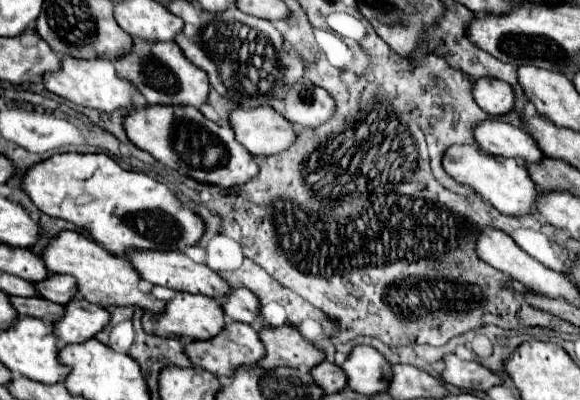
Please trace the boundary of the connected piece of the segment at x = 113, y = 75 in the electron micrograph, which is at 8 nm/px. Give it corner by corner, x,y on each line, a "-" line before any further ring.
63,57
61,63
63,63
63,67
59,73
47,73
43,77
43,85
51,93
55,93
75,105
81,105
87,109
97,109
103,113
113,113
117,109
127,109
131,113
137,107
133,97
139,95
139,89
135,89
135,85
131,85
123,77
119,77
119,73
111,61
105,61
105,59
77,61
73,57

